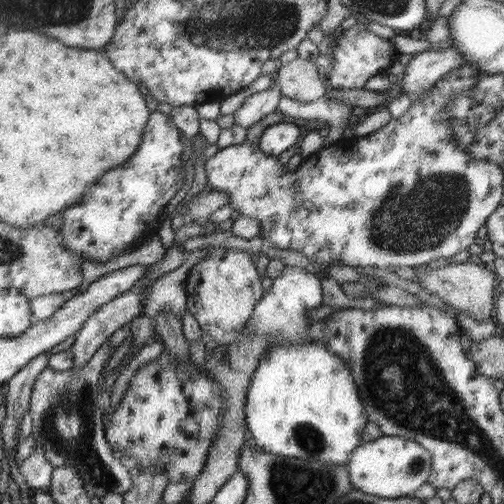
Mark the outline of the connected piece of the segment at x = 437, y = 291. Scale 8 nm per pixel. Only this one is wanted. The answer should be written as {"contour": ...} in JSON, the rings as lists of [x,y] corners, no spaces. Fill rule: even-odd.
{"contour":[[[452,263],[444,268],[430,268],[421,265],[414,270],[418,275],[418,286],[424,288],[428,294],[438,296],[443,302],[472,316],[474,320],[491,320],[490,316],[494,312],[494,286],[496,286],[497,275],[485,268],[484,264]]]}

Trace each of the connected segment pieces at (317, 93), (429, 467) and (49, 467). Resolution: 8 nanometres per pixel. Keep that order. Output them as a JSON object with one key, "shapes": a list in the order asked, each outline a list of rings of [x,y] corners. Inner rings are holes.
{"shapes":[[[[296,57],[284,66],[279,64],[274,74],[283,97],[312,102],[330,91],[327,77],[319,74],[316,63],[308,59]]],[[[380,436],[376,440],[363,441],[347,463],[349,480],[354,489],[372,496],[397,499],[413,496],[414,492],[430,480],[433,472],[433,456],[429,449],[402,436]]],[[[34,446],[33,452],[20,465],[20,474],[28,489],[34,491],[49,491],[51,486],[51,474],[55,466],[46,459],[42,447]]]]}

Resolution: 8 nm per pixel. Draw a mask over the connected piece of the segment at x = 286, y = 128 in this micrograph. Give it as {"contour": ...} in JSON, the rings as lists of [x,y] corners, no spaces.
{"contour":[[[282,121],[264,130],[258,147],[270,156],[279,157],[282,152],[292,148],[296,142],[300,142],[300,138],[302,138],[300,127],[295,123]]]}

